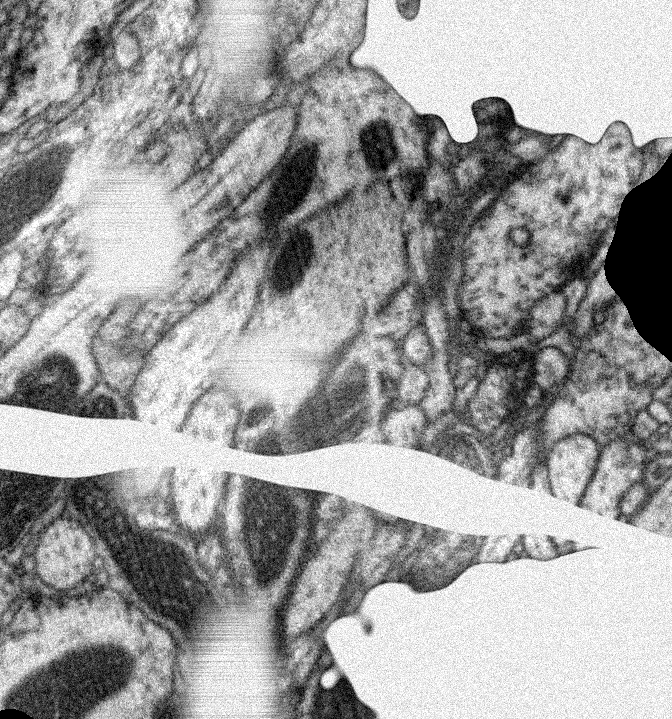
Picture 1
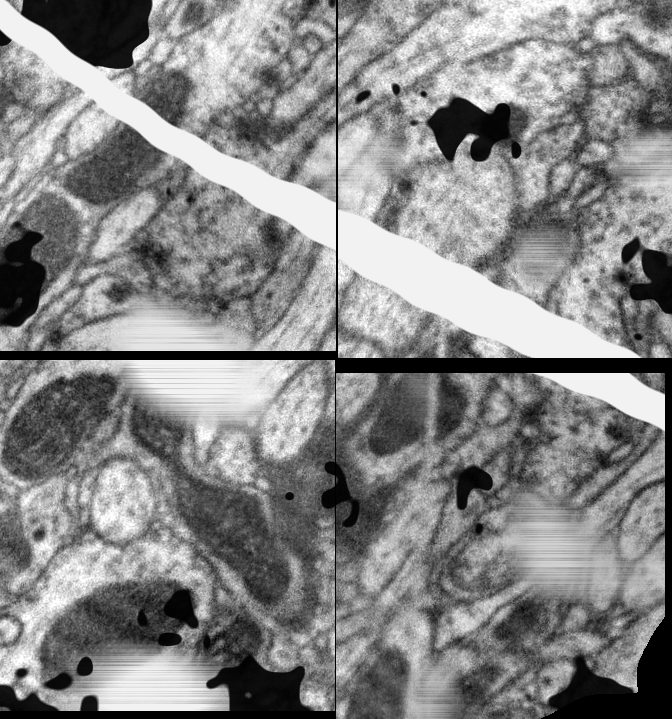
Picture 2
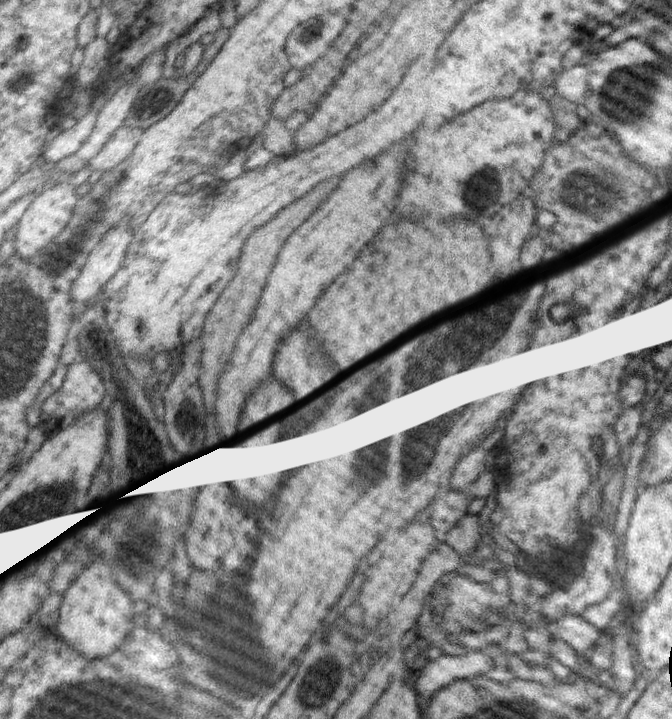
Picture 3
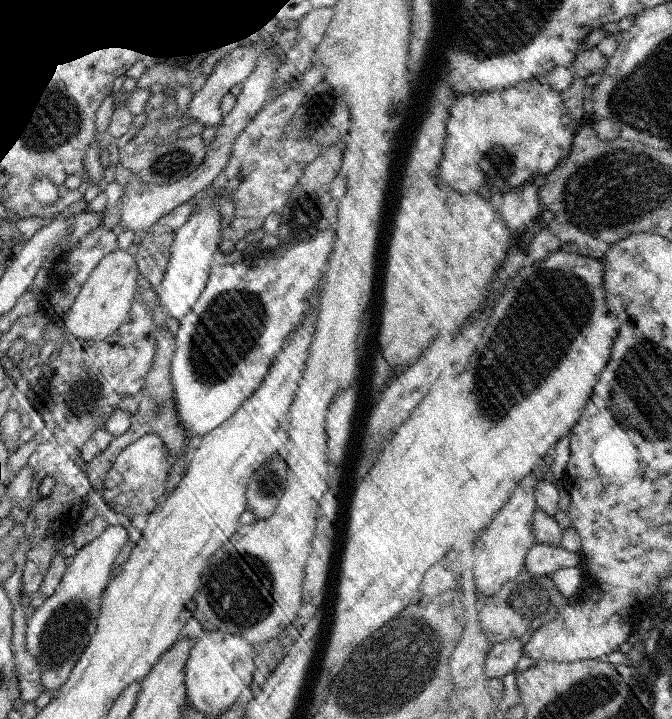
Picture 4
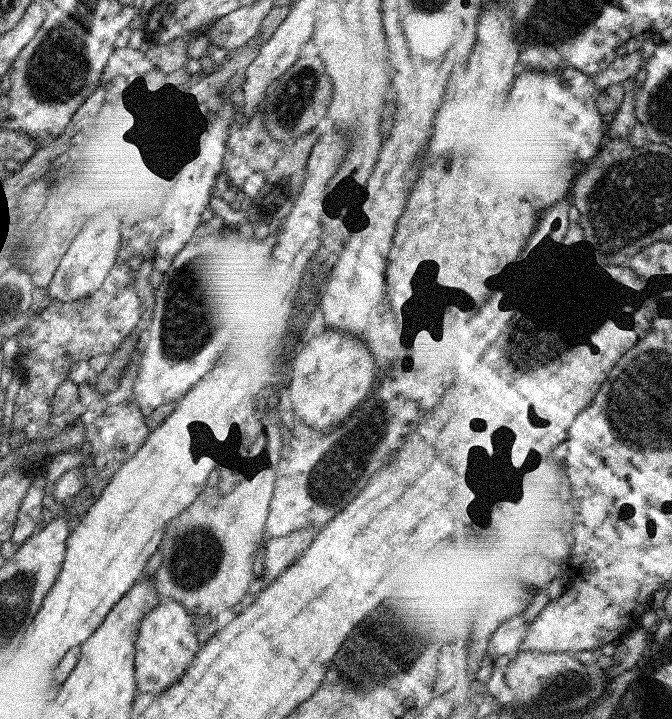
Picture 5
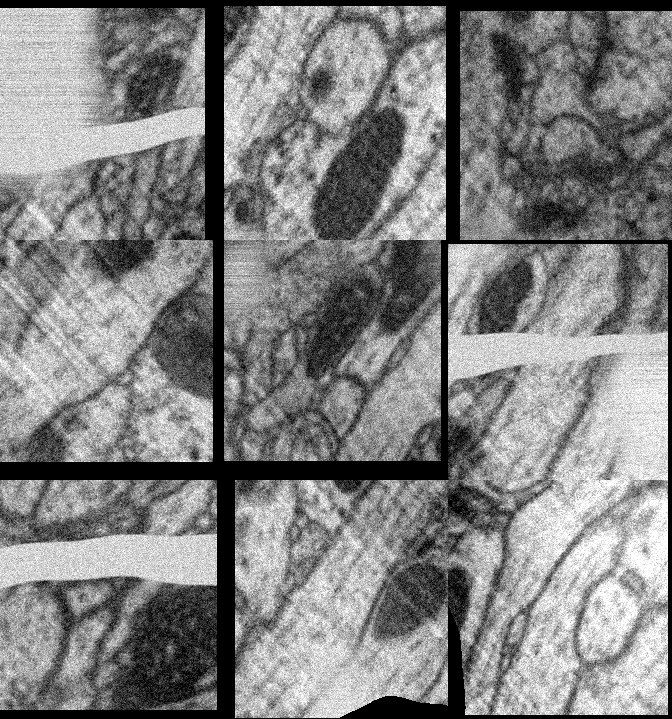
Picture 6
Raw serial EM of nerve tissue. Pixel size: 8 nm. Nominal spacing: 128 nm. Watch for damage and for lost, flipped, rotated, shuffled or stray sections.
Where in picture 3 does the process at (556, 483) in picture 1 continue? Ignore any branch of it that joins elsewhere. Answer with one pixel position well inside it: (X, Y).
(660, 528)

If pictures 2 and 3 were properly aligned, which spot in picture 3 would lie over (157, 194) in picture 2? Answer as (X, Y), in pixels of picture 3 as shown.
(112, 260)

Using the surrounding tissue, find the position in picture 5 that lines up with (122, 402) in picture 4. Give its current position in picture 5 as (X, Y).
(99, 363)

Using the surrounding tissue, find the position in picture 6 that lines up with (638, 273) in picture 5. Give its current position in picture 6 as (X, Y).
(192, 704)

